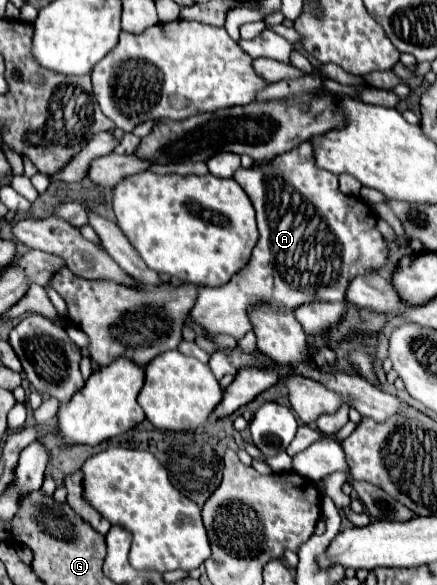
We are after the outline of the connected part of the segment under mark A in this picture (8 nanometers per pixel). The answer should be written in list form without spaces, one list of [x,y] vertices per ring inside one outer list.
[[[296,146],[290,152],[276,156],[268,164],[240,168],[234,174],[234,180],[244,188],[256,210],[260,240],[254,246],[252,258],[246,264],[246,268],[240,274],[232,276],[228,284],[220,288],[204,286],[198,290],[198,298],[190,316],[206,332],[212,332],[214,336],[228,334],[240,340],[248,330],[252,330],[252,324],[248,320],[248,308],[256,304],[270,304],[294,310],[308,302],[344,300],[346,286],[356,274],[364,274],[368,270],[378,270],[380,266],[384,266],[388,246],[382,234],[376,230],[376,214],[372,212],[372,216],[368,216],[370,208],[362,198],[344,196],[338,190],[338,176],[332,176],[332,172],[316,168],[312,146]]]

